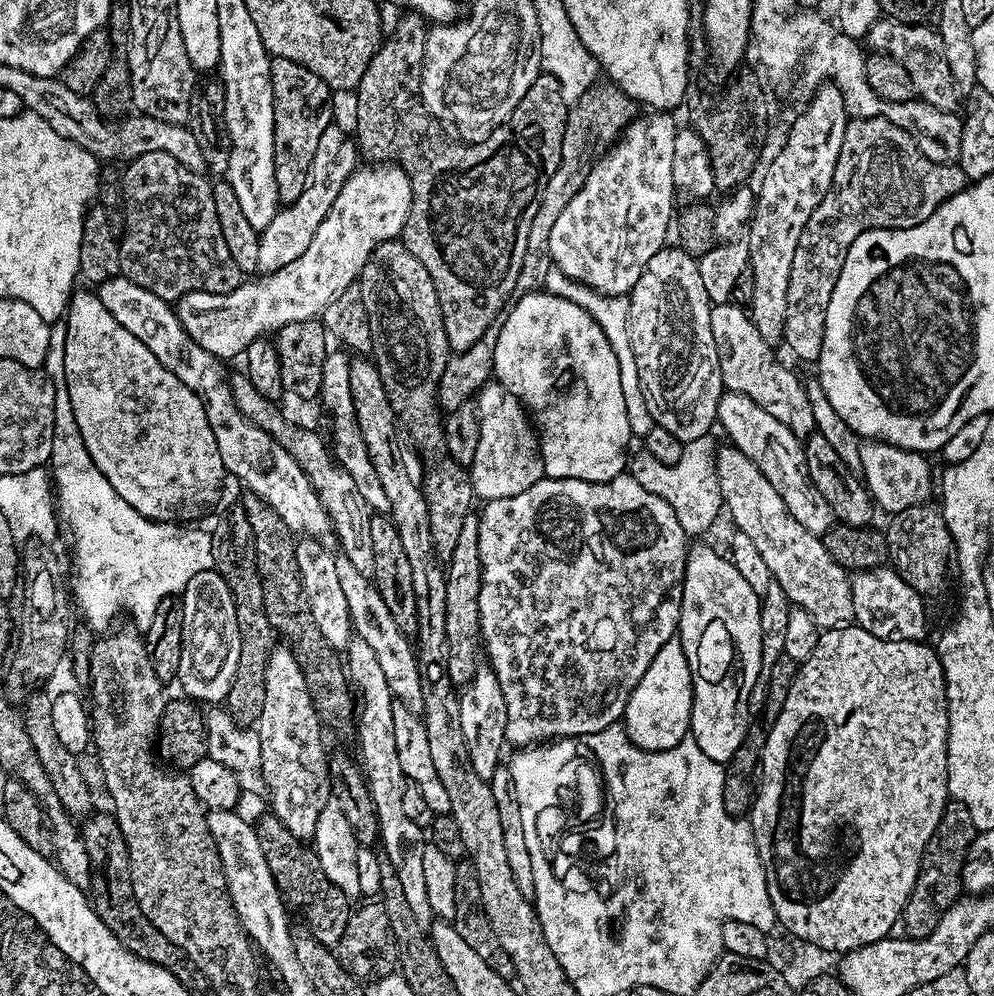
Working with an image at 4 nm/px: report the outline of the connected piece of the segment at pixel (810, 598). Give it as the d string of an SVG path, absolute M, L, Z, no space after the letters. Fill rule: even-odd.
M731 446L721 447L715 454L715 474L727 514L732 515L735 527L754 542L766 566L770 566L773 580L782 586L789 601L804 610L820 630L847 625L854 617L852 581L845 568L830 558L823 539L806 530L786 510L782 494L766 482L766 474L746 454Z

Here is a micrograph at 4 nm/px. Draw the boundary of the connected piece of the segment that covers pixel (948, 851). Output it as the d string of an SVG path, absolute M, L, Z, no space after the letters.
M949 799L944 807L942 818L930 838L930 842L924 847L924 856L920 859L918 878L914 882L914 890L904 907L902 928L909 937L918 940L923 936L929 936L938 926L942 914L950 910L950 906L962 895L962 881L960 875L964 869L964 854L970 850L978 829L976 821L970 818L970 810L962 802Z

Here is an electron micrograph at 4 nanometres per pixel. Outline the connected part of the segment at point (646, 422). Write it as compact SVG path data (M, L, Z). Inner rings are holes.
M555 266L549 270L546 284L557 296L564 296L570 302L585 308L600 323L610 342L610 350L614 350L614 358L618 360L618 374L622 378L622 398L626 398L626 422L630 422L633 437L643 438L650 434L654 425L650 410L646 410L646 398L638 382L638 366L634 362L634 346L630 342L628 329L628 296L606 296L593 292L585 284L577 284L566 274L562 274L562 270Z

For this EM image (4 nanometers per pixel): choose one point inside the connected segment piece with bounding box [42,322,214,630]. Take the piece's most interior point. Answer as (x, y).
(126, 562)

